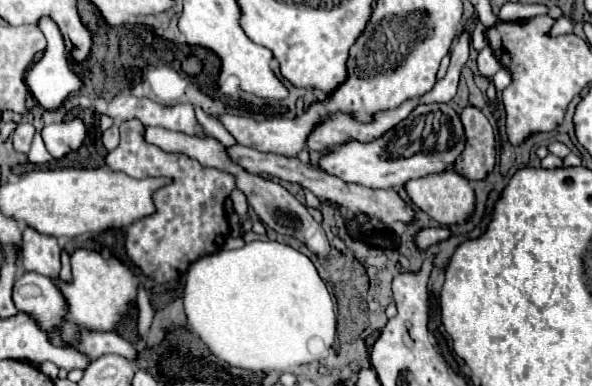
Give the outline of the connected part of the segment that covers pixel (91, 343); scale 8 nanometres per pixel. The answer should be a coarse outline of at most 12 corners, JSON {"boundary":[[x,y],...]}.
{"boundary":[[83,332],[79,346],[91,360],[119,354],[137,360],[137,348],[117,332]]}

